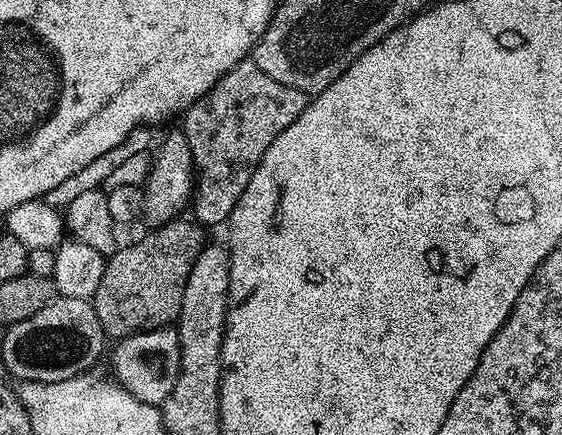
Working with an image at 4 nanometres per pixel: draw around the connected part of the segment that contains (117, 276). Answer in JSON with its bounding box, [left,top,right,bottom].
[92,219,207,339]

